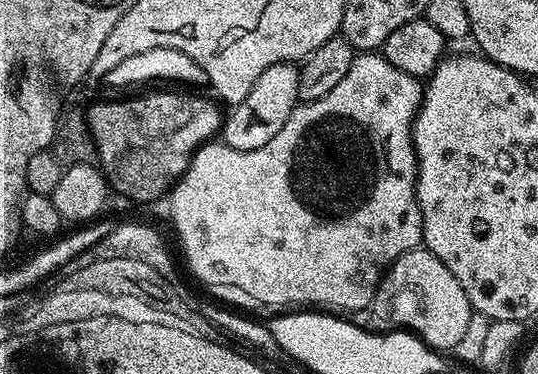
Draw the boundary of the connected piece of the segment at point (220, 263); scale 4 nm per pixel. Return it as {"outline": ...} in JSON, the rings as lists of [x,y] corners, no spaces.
{"outline":[[[364,51],[359,55],[353,56],[350,71],[346,71],[346,79],[342,79],[342,83],[338,83],[338,87],[334,87],[334,91],[330,91],[330,95],[326,95],[317,101],[305,101],[297,104],[296,110],[290,115],[290,119],[286,119],[286,127],[282,127],[282,131],[278,131],[278,135],[274,135],[274,139],[270,139],[270,143],[266,143],[266,147],[258,147],[254,151],[238,151],[234,147],[223,143],[205,143],[201,145],[192,157],[188,169],[180,176],[180,180],[170,190],[170,198],[172,197],[172,225],[176,228],[177,235],[180,236],[180,245],[184,248],[184,257],[188,260],[188,265],[192,268],[193,275],[198,280],[205,281],[205,286],[208,287],[214,283],[230,283],[230,287],[242,287],[242,291],[246,291],[246,295],[254,295],[261,306],[292,305],[288,307],[326,307],[322,305],[329,305],[327,307],[329,310],[339,311],[344,315],[353,313],[355,309],[369,308],[376,294],[376,288],[380,285],[380,280],[388,272],[388,266],[393,261],[397,261],[402,254],[409,253],[412,249],[421,248],[424,239],[422,211],[418,207],[418,199],[416,198],[416,152],[412,146],[412,123],[416,120],[416,112],[420,109],[420,100],[423,98],[424,85],[421,78],[411,77],[402,71],[398,71],[398,67],[394,67],[394,63],[390,63],[379,52]]]}

